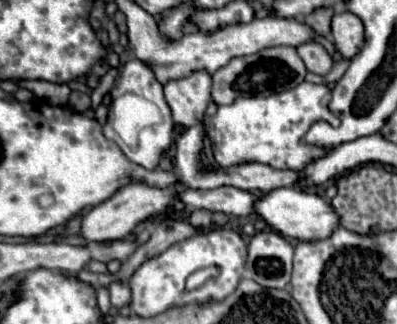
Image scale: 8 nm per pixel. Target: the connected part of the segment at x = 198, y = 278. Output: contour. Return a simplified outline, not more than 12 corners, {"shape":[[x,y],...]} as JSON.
{"shape":[[203,268],[189,276],[187,288],[199,288],[217,268]]}

